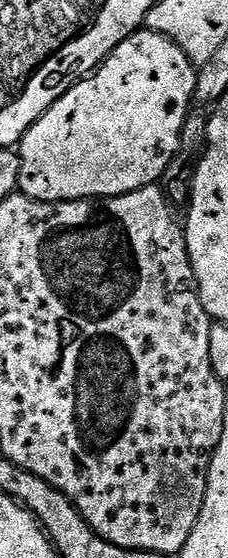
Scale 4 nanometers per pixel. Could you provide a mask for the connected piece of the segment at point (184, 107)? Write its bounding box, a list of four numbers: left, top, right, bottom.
[18,27,197,201]

